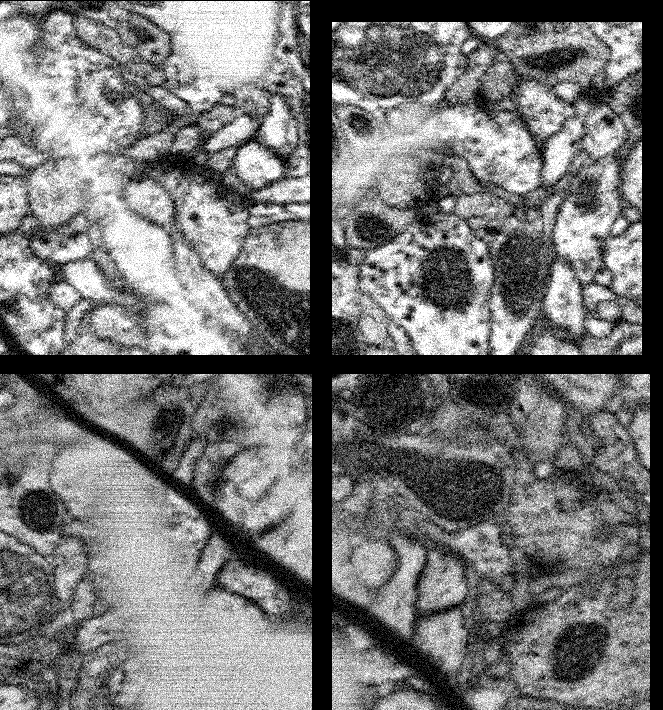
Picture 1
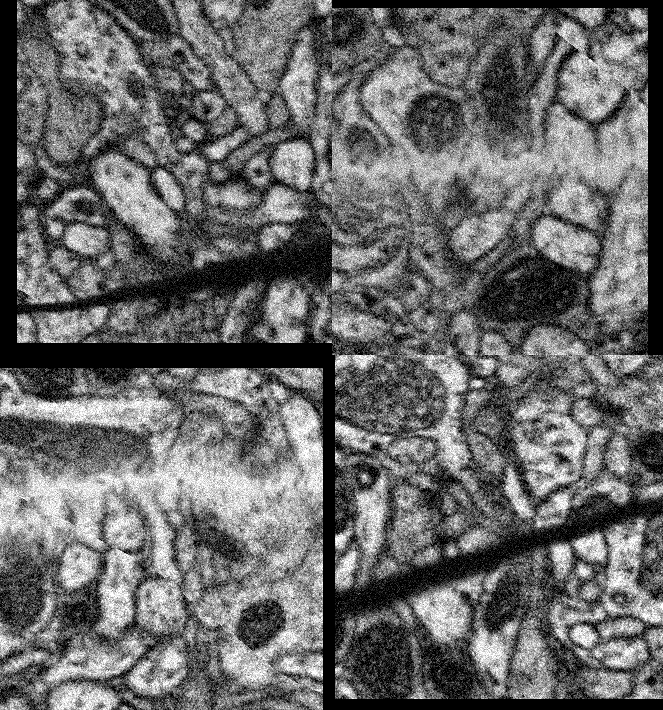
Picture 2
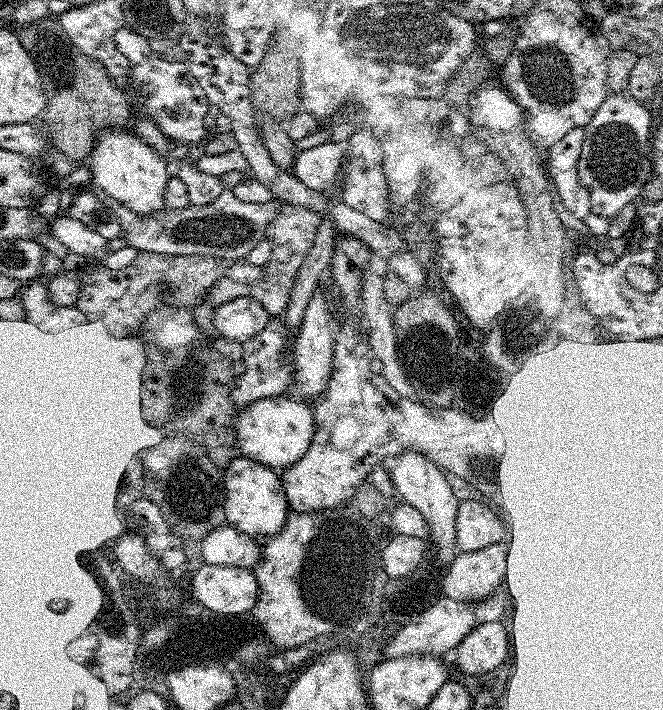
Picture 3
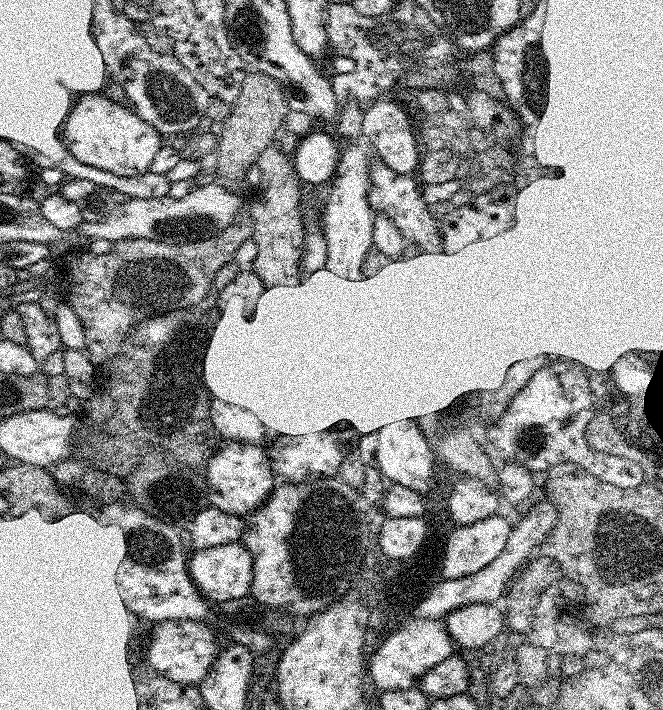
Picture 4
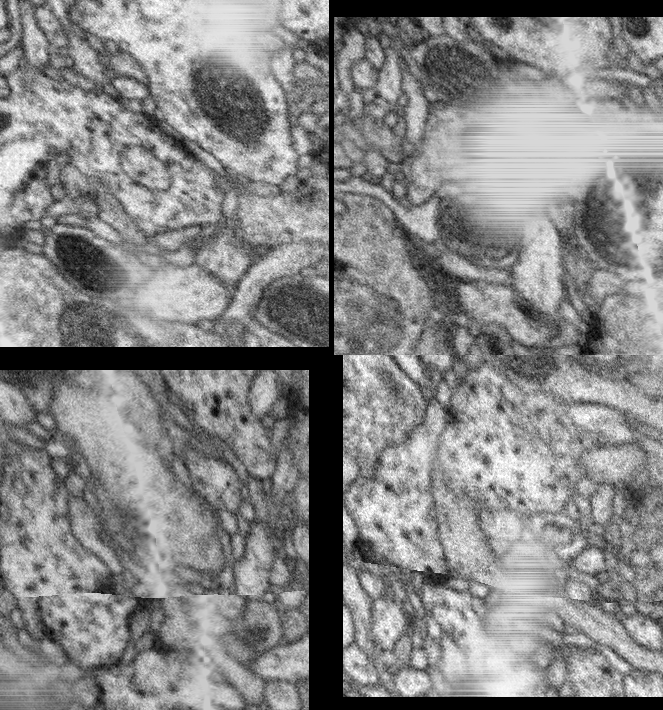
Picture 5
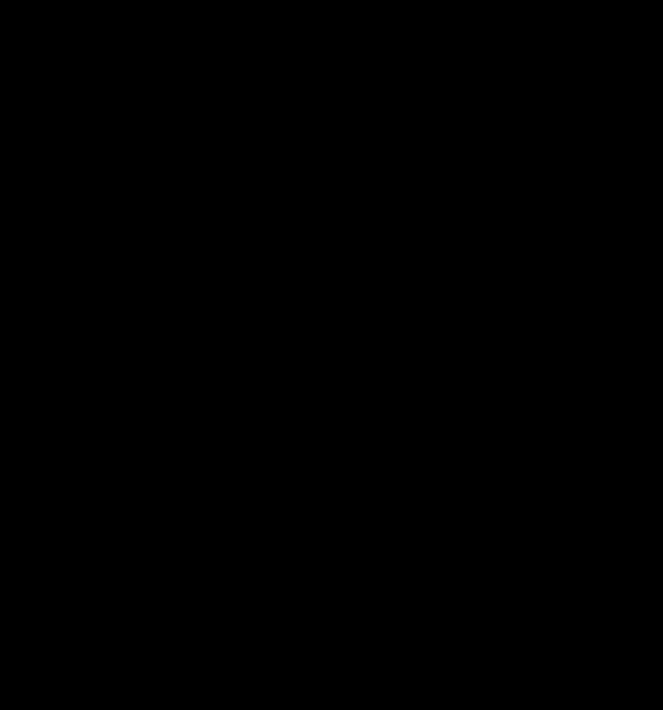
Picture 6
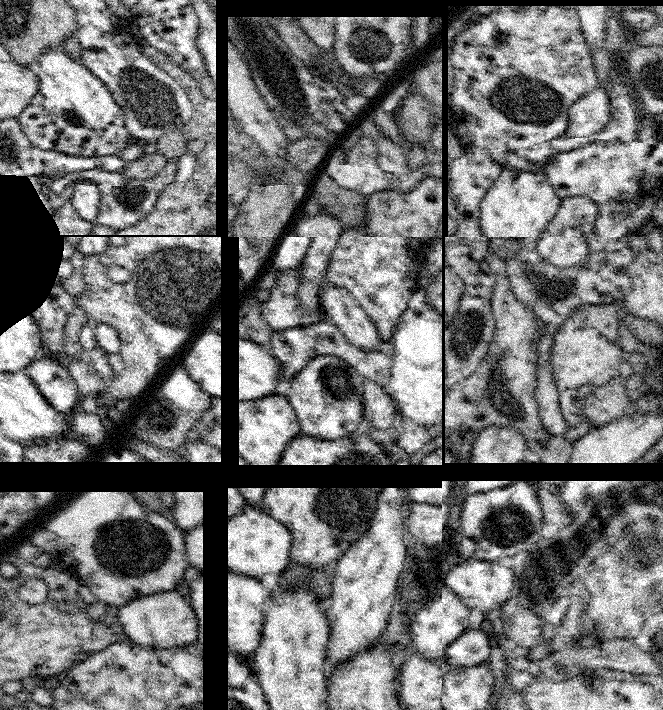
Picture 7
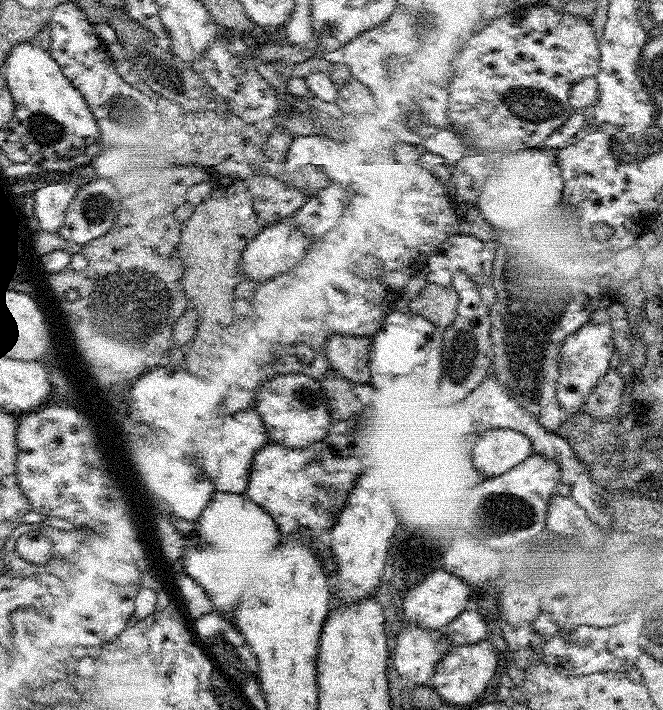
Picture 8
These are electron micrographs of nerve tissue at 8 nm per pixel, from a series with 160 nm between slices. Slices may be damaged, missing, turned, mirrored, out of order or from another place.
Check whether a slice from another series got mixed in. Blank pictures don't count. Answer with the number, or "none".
5

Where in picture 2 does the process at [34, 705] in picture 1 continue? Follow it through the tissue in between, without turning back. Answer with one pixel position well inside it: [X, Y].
[350, 200]

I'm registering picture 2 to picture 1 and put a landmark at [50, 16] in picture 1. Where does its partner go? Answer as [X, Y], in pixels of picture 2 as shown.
[71, 6]

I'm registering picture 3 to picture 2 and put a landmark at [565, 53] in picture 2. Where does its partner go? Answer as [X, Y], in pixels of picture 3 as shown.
[256, 421]

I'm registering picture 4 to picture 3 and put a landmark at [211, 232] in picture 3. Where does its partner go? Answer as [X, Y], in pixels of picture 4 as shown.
[203, 225]

